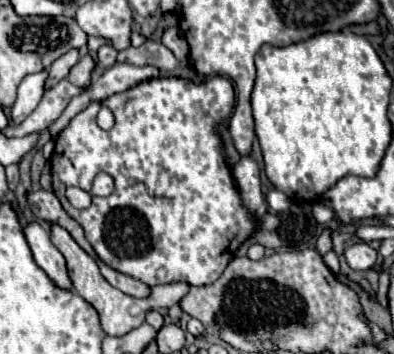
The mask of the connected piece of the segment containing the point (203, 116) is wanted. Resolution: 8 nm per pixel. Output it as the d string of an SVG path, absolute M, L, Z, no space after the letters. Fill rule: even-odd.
M213 76L205 82L193 82L187 78L153 78L101 102L91 102L57 136L51 156L53 192L61 200L65 212L83 226L85 238L105 264L145 282L147 286L171 282L209 286L227 268L237 248L259 230L257 218L243 204L241 192L223 154L223 140L217 134L217 126L229 118L233 106L235 92L231 82L223 76ZM101 106L111 108L115 116L115 126L111 130L101 130L97 126L97 112ZM99 172L107 172L115 178L115 192L107 198L93 196L87 210L75 210L65 198L65 188L79 186L89 192L93 178Z

